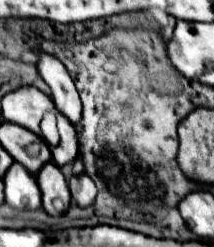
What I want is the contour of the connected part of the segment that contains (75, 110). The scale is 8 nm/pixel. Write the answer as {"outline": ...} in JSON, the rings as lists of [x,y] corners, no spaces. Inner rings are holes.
{"outline":[[[39,53],[39,75],[43,77],[43,81],[51,87],[51,99],[55,103],[55,107],[77,127],[81,129],[81,101],[79,101],[79,93],[73,85],[73,79],[69,77],[65,65],[45,53]]]}

